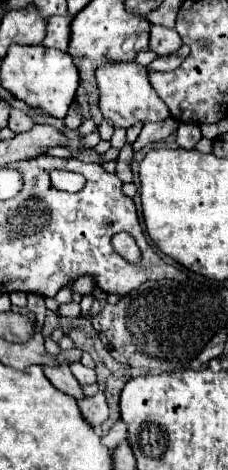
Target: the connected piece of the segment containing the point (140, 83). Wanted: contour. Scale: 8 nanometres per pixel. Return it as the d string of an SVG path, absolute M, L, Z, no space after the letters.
M104 62L96 70L96 84L100 90L98 106L104 118L110 118L116 128L130 128L136 122L158 122L170 118L168 106L158 98L148 82L148 72L138 62Z

